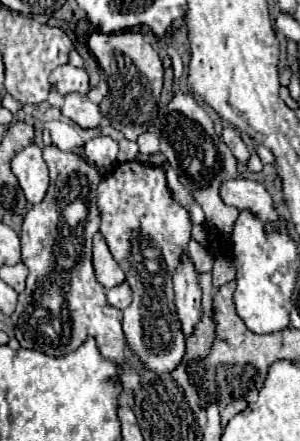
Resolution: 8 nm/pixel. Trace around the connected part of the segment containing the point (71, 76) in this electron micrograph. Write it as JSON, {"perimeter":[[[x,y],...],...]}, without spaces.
{"perimeter":[[[71,64],[59,66],[51,72],[51,86],[59,92],[59,94],[71,94],[71,92],[79,92],[79,94],[87,94],[89,92],[89,76],[83,68],[75,68]]]}

